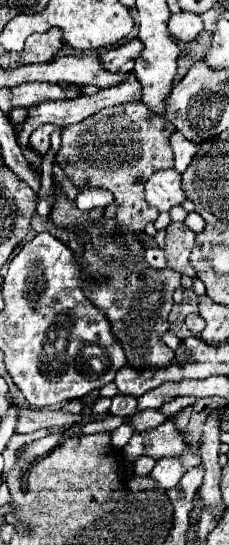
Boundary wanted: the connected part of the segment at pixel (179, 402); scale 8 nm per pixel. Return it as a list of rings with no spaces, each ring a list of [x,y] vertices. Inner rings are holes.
[[[179,396],[173,398],[173,400],[169,400],[169,402],[165,402],[163,406],[161,406],[161,414],[175,414],[175,412],[179,412],[181,408],[185,408],[186,406],[193,405],[196,401],[196,398],[189,396]]]

